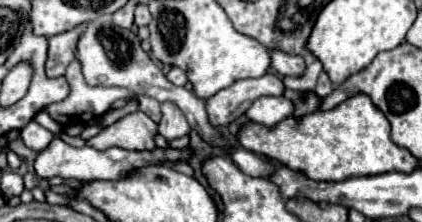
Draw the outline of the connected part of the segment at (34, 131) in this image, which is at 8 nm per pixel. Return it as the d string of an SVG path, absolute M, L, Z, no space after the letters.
M31 120L23 130L21 130L21 140L25 142L27 148L39 152L39 150L45 150L47 144L53 140L51 132L45 130L43 126L39 126L35 120Z

